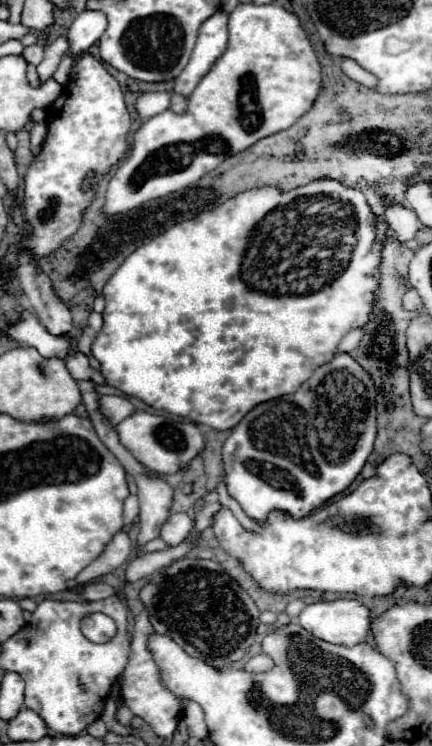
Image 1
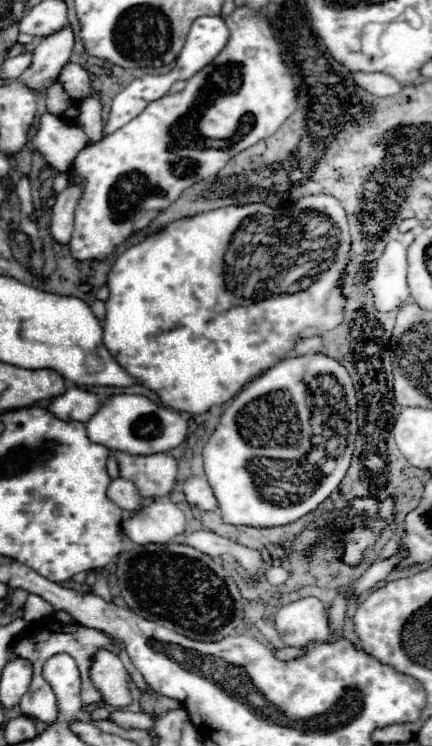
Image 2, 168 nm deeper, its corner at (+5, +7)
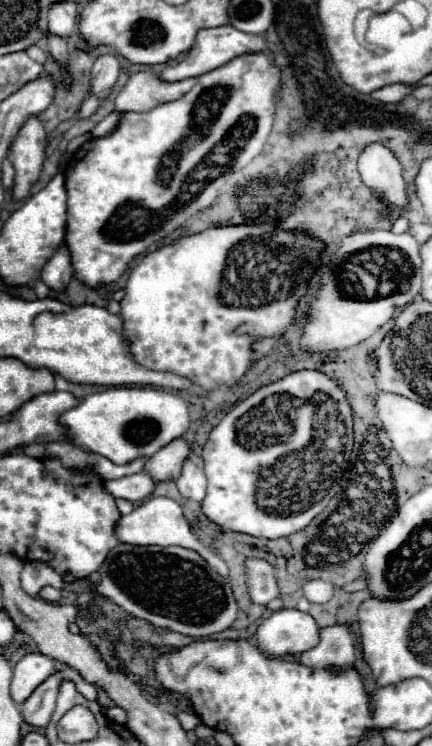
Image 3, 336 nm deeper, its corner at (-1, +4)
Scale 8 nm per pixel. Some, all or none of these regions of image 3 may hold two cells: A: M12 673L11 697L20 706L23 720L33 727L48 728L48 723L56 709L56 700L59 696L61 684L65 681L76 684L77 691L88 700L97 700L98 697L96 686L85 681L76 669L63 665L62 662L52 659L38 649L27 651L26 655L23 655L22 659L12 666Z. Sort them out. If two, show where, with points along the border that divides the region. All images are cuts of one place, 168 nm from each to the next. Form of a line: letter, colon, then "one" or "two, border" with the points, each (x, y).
A: two, border (63, 666), (44, 680), (19, 705)

